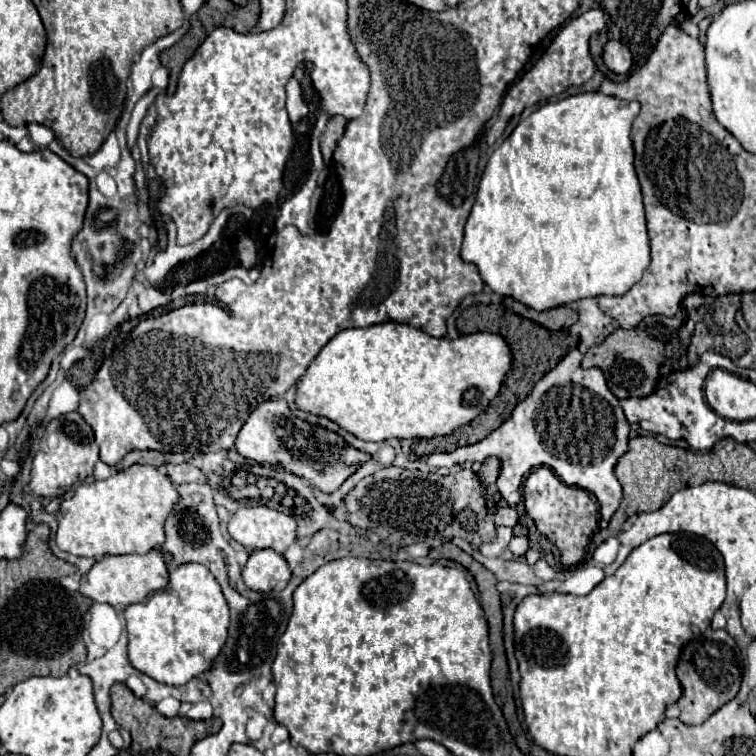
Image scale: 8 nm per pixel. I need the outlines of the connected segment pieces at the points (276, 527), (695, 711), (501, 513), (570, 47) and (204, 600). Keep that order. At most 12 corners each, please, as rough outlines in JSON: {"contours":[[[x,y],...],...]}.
{"contours":[[[267,506],[239,508],[229,534],[247,550],[283,554],[295,520]],[[725,630],[679,656],[679,720],[703,724],[737,696],[741,662]],[[503,506],[495,512],[495,524],[515,526],[517,510]],[[599,8],[569,20],[545,54],[507,90],[487,144],[527,106],[595,74],[589,38]],[[189,562],[127,606],[131,666],[181,686],[211,668],[229,608]]]}

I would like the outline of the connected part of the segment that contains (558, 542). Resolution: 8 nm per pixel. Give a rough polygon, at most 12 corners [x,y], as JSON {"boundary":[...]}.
{"boundary":[[547,466],[527,476],[523,500],[537,530],[581,562],[599,508]]}

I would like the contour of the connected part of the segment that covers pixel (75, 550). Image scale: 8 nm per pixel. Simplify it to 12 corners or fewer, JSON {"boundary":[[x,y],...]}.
{"boundary":[[133,464],[63,500],[55,542],[147,554],[179,494]]}

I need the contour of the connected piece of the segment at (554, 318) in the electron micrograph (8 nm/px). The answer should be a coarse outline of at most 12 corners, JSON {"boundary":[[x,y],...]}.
{"boundary":[[521,302],[513,310],[557,332],[577,322],[575,310],[559,306],[537,312]]}

